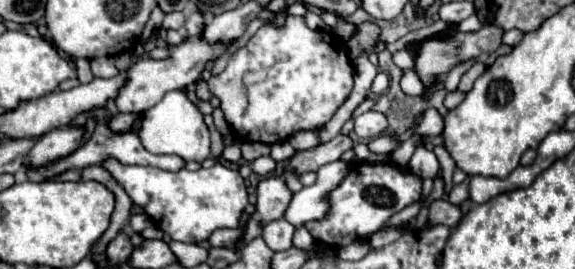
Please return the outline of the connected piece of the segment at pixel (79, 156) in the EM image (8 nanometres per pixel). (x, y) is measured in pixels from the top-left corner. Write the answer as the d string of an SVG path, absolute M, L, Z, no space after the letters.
M96 125L96 131L94 131L92 139L86 145L78 147L68 157L56 161L52 167L40 169L40 175L48 179L48 177L54 177L54 175L66 171L68 167L84 169L88 165L98 165L98 163L102 163L108 157L114 157L114 159L118 159L124 165L152 165L152 167L158 167L158 169L164 169L164 171L180 171L186 165L186 161L182 157L176 157L176 155L154 155L154 153L148 153L144 149L144 145L140 143L140 137L136 133L132 133L132 131L128 131L128 133L112 133L106 125Z

